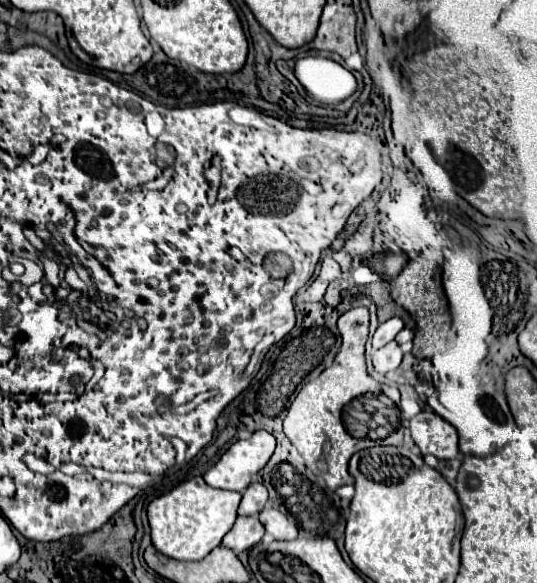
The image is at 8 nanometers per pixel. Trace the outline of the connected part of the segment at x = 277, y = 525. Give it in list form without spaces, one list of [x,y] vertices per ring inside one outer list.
[[[262,509],[260,511],[260,523],[264,525],[264,529],[274,535],[274,539],[294,539],[298,535],[298,527],[296,523],[286,517],[284,513],[280,513],[278,509]]]

